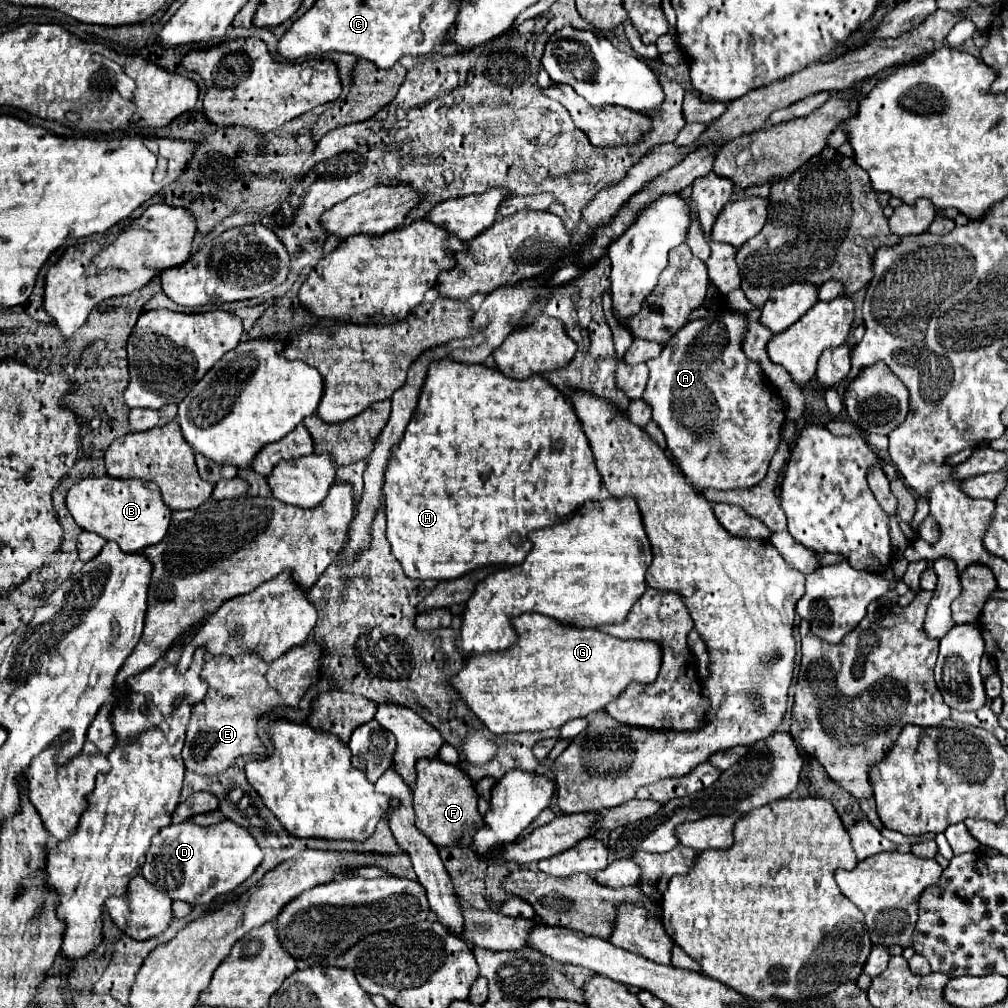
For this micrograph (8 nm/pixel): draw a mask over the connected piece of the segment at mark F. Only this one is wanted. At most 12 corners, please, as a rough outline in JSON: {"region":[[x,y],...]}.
{"region":[[419,759],[415,827],[467,847],[483,825],[471,777]]}

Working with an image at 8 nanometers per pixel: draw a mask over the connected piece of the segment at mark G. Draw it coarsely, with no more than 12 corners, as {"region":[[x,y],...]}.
{"region":[[541,613],[451,679],[491,733],[559,729],[655,683],[659,641]]}

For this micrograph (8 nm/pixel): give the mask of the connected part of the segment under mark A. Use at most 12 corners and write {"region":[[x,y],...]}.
{"region":[[743,317],[689,321],[643,393],[689,485],[765,479],[785,403]]}

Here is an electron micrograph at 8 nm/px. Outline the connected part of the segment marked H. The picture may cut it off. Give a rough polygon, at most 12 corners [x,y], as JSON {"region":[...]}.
{"region":[[429,365],[391,449],[413,579],[517,565],[597,499],[543,375]]}

